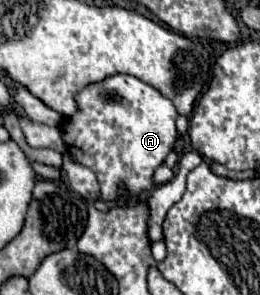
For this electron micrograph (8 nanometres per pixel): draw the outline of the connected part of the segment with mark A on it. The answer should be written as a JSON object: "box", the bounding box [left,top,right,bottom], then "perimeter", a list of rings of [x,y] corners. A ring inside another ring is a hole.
{"box":[64,74,176,200],"perimeter":[[[114,74],[102,82],[86,86],[76,96],[78,112],[64,120],[64,142],[76,162],[88,166],[100,182],[100,198],[116,200],[118,186],[124,184],[130,194],[140,196],[154,190],[154,172],[174,150],[176,108],[150,84],[128,74]]]}

